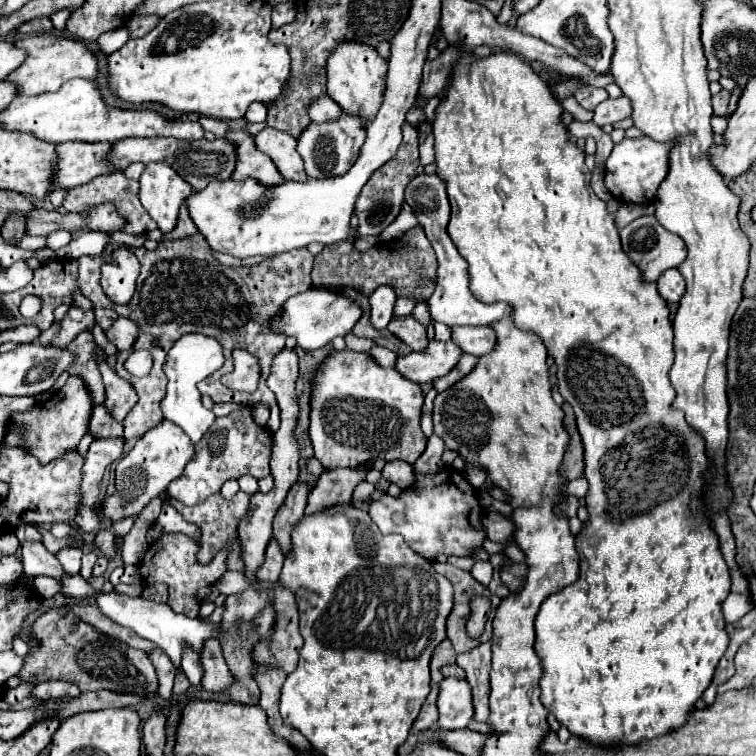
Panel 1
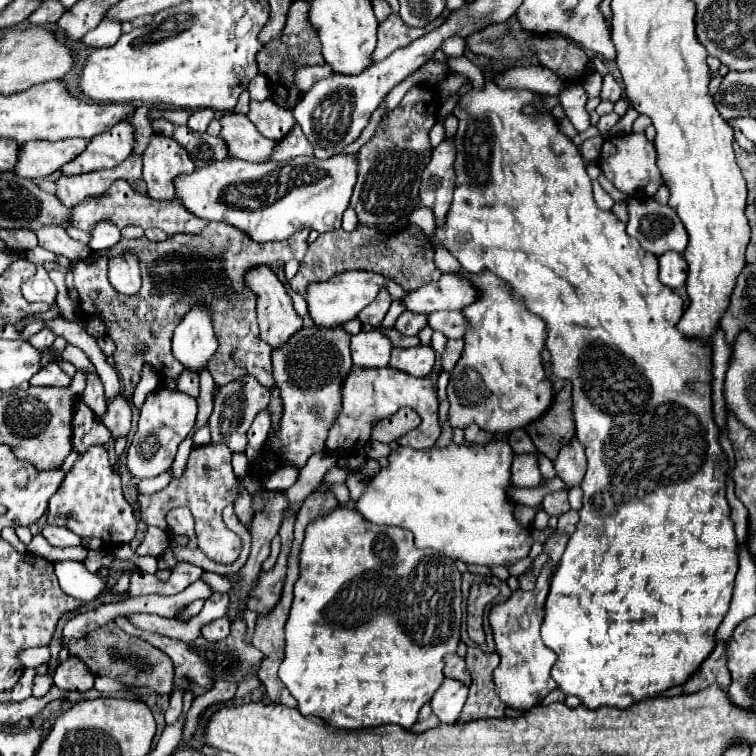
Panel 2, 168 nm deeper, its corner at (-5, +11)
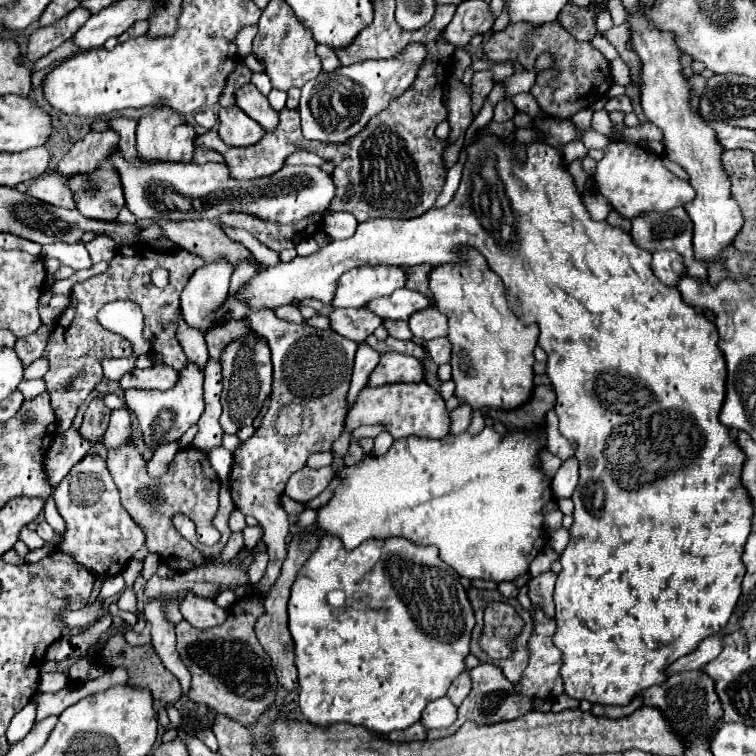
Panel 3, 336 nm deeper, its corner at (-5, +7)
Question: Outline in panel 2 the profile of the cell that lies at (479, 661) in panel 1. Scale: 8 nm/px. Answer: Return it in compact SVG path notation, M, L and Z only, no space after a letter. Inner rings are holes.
M469 648L465 662L473 682L469 686L469 696L457 724L479 718L503 718L507 706L495 694L495 684L493 684L493 670L499 664L499 656L485 654L479 648Z

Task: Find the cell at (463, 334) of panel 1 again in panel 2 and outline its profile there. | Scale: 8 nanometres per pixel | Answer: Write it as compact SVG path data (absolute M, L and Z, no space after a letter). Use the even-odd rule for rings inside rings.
M457 310L457 312L433 312L427 316L427 324L433 328L433 330L439 330L443 332L447 338L463 338L467 328L469 328L469 322L465 320L465 316Z

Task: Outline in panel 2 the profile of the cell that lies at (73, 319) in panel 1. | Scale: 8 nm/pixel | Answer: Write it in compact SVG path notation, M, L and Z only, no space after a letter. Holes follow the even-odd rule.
M43 328L41 332L33 334L33 336L31 336L27 342L29 342L33 348L37 348L37 350L43 350L43 348L51 346L51 344L53 344L53 340L55 340L55 334L53 334L49 328Z

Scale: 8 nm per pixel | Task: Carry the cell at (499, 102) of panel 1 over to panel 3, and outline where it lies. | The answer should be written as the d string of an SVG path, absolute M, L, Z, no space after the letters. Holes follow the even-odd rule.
M479 130L475 138L465 146L467 162L463 166L463 178L459 190L455 192L453 200L445 208L431 208L419 218L409 220L393 220L393 218L375 218L361 222L357 232L347 240L335 240L325 248L317 250L315 254L301 258L297 256L291 262L279 262L277 266L269 266L263 272L255 274L247 288L239 290L235 296L229 296L223 308L217 312L217 322L227 322L231 318L245 318L247 308L277 308L289 304L293 298L317 298L323 304L331 302L335 294L335 280L351 268L365 266L365 264L387 264L387 266L415 266L415 264L445 264L445 262L459 262L461 248L475 248L479 250L489 268L501 276L511 300L519 300L517 314L527 324L539 324L539 346L547 352L547 376L557 392L555 412L559 416L559 430L565 438L575 440L577 446L577 460L579 460L579 484L571 496L575 502L575 524L571 526L569 534L571 540L561 554L563 570L557 576L555 584L555 620L557 630L553 634L553 644L563 652L563 666L561 678L565 686L565 694L575 700L589 700L591 704L601 706L627 706L641 690L651 686L663 684L667 680L667 670L673 662L683 656L695 652L701 640L711 634L721 632L741 596L741 580L745 576L745 568L741 562L743 544L751 534L751 502L747 500L747 490L741 484L741 468L743 468L743 452L735 444L729 430L719 424L719 410L725 398L725 358L717 346L717 328L709 322L699 310L685 304L681 292L677 288L667 288L661 284L651 270L651 252L641 250L635 246L629 232L619 226L611 226L607 220L593 220L583 204L583 198L575 186L573 176L569 174L567 162L563 160L563 152L559 148L551 148L547 142L531 142L525 144L525 160L519 160L513 152L517 146L515 140L501 138L497 134L489 134L487 130Z

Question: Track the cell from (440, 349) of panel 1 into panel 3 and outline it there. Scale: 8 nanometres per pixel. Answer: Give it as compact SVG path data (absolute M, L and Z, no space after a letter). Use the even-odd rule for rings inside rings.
M387 352L381 356L379 366L373 370L369 384L383 386L393 382L421 382L425 366L415 356L401 352Z

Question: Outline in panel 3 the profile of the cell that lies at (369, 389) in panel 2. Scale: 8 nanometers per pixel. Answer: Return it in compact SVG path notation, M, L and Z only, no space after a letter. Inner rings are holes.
M385 384L385 386L365 386L355 404L347 412L345 430L353 432L363 424L383 424L395 440L409 436L419 438L443 438L449 434L449 414L445 402L429 384Z

